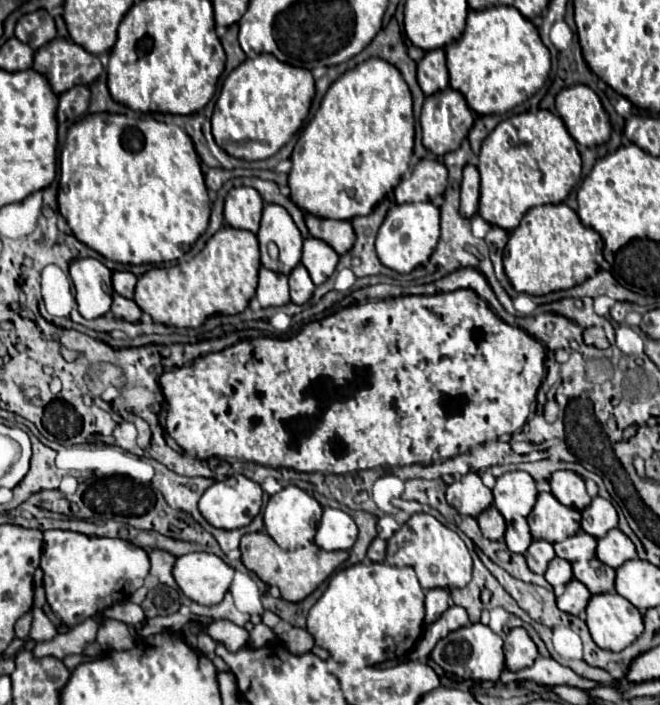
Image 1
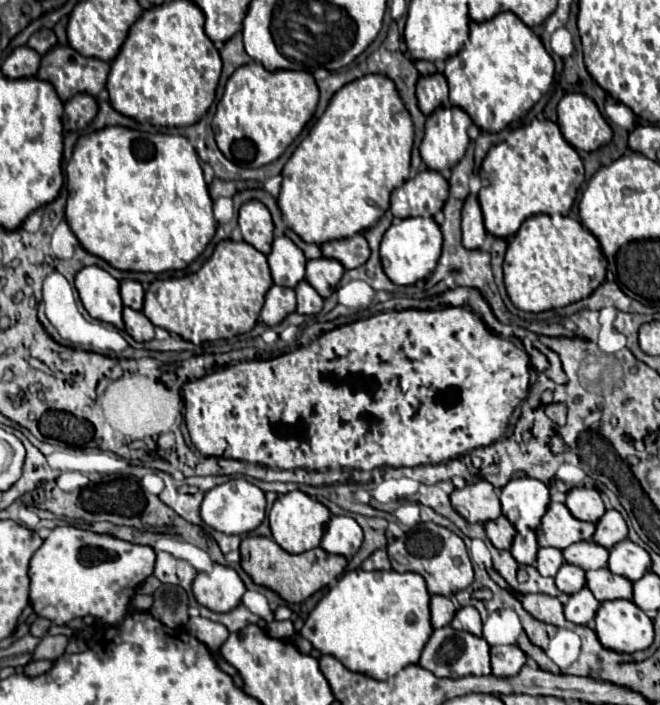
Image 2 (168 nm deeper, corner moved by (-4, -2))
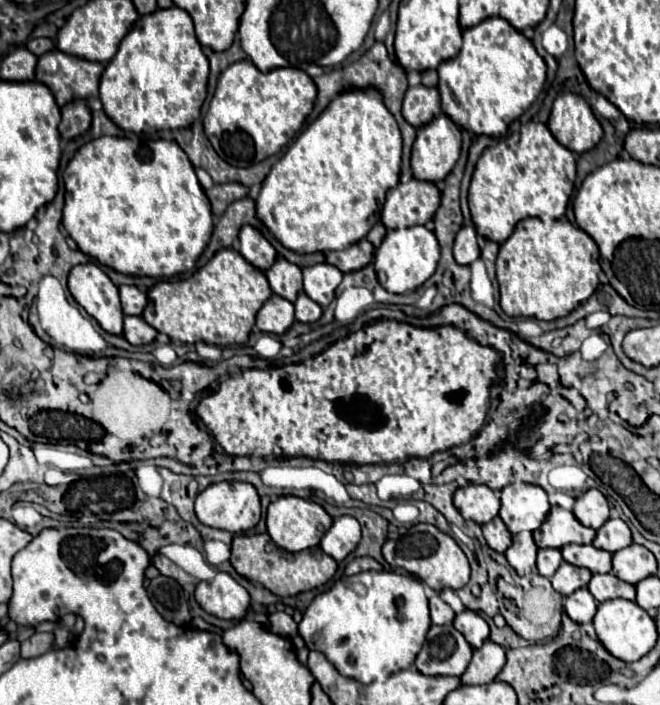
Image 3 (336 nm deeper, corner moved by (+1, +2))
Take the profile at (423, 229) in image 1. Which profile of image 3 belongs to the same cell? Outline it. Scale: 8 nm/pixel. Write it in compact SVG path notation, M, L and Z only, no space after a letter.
M423 225L389 229L381 247L375 251L375 271L379 283L391 293L405 293L423 285L437 267L439 261L439 243L433 231Z

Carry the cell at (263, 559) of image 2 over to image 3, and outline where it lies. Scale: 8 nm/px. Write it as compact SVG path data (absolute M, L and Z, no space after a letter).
M267 533L259 535L235 535L231 543L231 565L239 575L253 583L261 583L265 589L279 597L297 595L315 587L325 585L337 571L337 561L321 551L321 547L311 547L299 553L287 553L277 547Z

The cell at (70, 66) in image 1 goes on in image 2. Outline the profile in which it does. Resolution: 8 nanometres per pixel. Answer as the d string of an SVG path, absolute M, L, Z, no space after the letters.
M54 47L42 57L38 79L50 81L62 101L68 101L76 93L90 93L96 97L108 77L110 65L106 61L84 57L72 47Z

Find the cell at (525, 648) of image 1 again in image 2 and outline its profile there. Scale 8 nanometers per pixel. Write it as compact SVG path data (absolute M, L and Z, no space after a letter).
M496 645L490 649L492 675L514 677L526 663L526 655L516 645Z

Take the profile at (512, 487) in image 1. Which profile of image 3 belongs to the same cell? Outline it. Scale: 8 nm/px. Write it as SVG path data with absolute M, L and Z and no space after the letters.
M511 483L501 489L499 517L511 533L535 531L549 513L549 501L543 487L533 483Z

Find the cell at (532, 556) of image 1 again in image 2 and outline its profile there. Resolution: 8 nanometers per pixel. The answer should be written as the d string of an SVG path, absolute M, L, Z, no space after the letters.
M540 547L538 549L538 563L536 569L540 571L540 575L544 577L554 577L558 573L558 569L562 567L564 557L560 549L552 549L552 547Z

